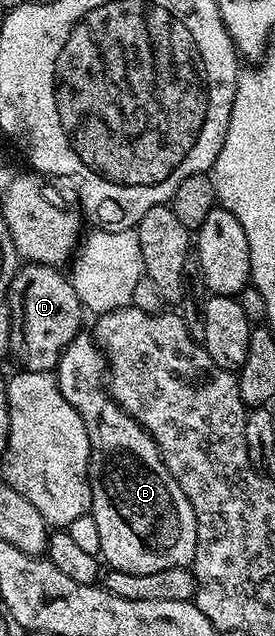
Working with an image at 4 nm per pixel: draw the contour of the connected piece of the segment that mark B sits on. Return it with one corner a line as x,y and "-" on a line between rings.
80,332
62,351
54,376
62,399
78,411
90,439
90,512
94,523
98,523
99,556
108,560
111,568
131,573
191,566
196,558
196,520
190,499
170,475
151,435
108,394
104,354
87,332

